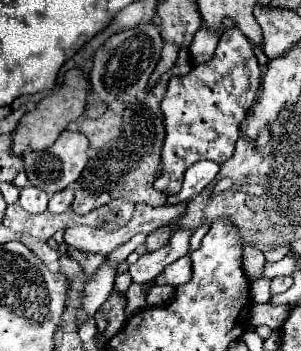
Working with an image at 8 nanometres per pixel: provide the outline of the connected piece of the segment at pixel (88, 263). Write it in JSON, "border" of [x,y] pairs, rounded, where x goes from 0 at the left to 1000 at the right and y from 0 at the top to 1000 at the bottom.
{"border":[[[226,704],[226,721],[282,764],[289,781],[309,781],[309,775],[316,775],[316,769],[322,769],[322,764],[355,738],[355,729],[326,721],[269,718],[239,704]]]}

